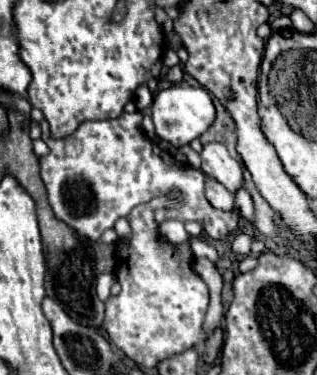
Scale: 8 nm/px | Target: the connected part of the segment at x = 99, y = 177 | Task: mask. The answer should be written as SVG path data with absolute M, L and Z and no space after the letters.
M123 112L119 118L113 120L87 120L83 122L73 134L65 138L51 138L49 124L43 120L43 140L51 148L51 152L41 158L41 178L47 186L49 204L59 220L69 224L77 234L99 240L101 234L113 228L115 220L127 216L137 204L145 204L155 196L169 194L171 186L167 182L167 164L161 158L162 151L156 143L145 138L143 130L139 128L143 119L141 112L127 114Z

